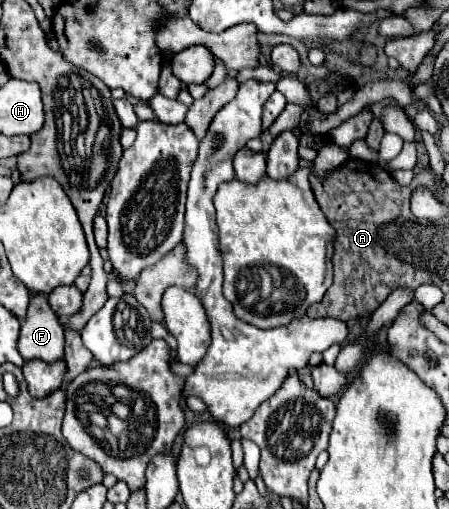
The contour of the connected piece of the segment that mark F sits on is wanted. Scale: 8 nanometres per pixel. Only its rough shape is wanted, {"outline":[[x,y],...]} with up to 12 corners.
{"outline":[[43,294],[21,322],[25,360],[63,358],[63,326]]}

